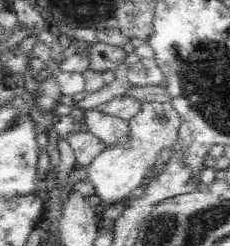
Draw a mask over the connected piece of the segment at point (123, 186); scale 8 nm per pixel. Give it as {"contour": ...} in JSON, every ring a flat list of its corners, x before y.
{"contour":[[143,101,141,107,140,113,129,120,128,135,120,138,116,144,110,144,104,148,104,151,101,151,86,167,87,178,95,187,95,195,100,197,102,205,122,202,136,194,146,172,150,166,156,163,161,151,171,149,171,145,177,141,177,134,182,121,181,116,173,109,171,102]]}

